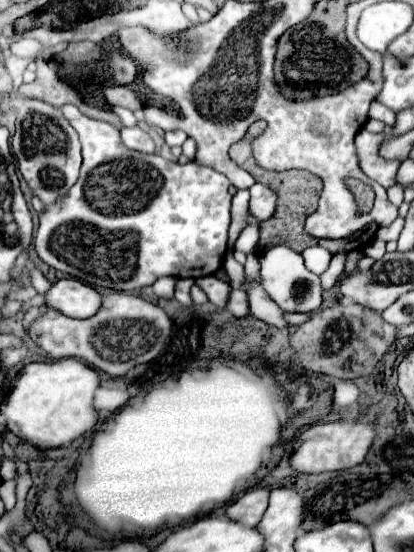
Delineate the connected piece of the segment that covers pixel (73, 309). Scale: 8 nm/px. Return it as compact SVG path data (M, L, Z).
M60 279L46 291L46 307L74 319L92 317L102 303L102 295L78 279Z

